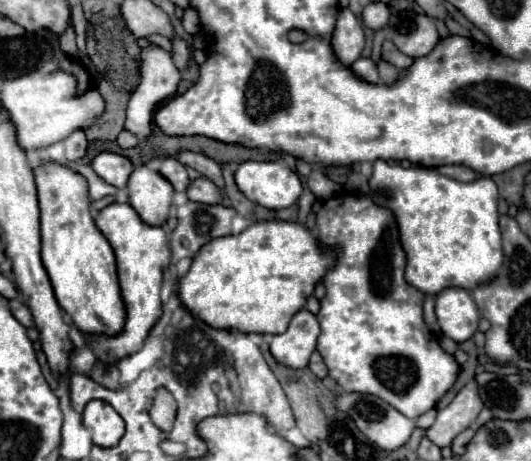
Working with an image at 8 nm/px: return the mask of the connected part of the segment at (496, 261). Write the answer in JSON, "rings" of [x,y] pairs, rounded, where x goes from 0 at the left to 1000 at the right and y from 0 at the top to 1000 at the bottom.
{"rings":[[[710,347],[702,356],[702,382],[695,390],[695,425],[710,447],[725,447],[740,456],[751,482],[755,529],[766,551],[766,586],[763,603],[774,620],[800,638],[823,642],[838,625],[864,620],[872,629],[891,629],[906,616],[932,607],[944,573],[947,573],[947,538],[944,538],[944,503],[940,503],[940,416],[936,399],[925,386],[902,386],[891,395],[861,395],[842,386],[815,364],[800,360],[755,360],[729,356],[725,347]]]}

